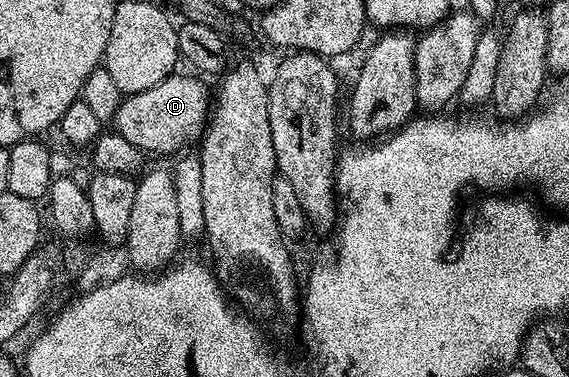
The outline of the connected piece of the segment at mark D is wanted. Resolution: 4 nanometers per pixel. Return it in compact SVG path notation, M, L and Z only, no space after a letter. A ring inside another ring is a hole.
M179 75L166 76L149 90L133 92L122 97L113 121L114 131L143 154L156 152L159 156L174 157L190 149L194 145L191 143L194 140L196 143L202 137L209 123L209 109L213 104L209 88L207 92L198 75Z

